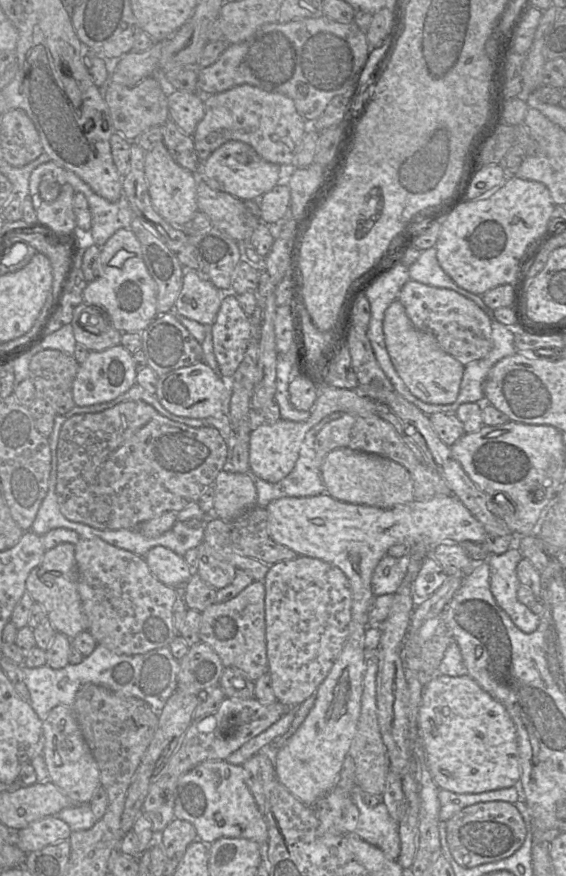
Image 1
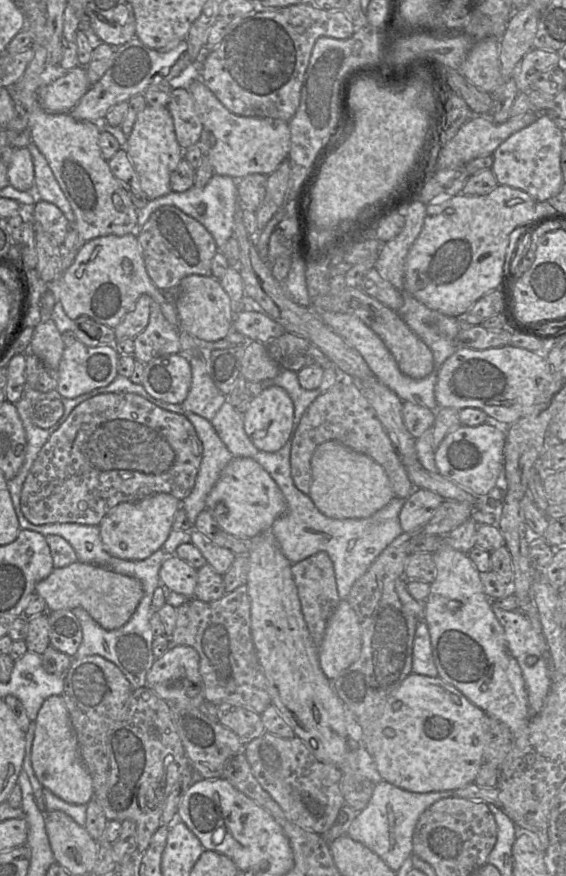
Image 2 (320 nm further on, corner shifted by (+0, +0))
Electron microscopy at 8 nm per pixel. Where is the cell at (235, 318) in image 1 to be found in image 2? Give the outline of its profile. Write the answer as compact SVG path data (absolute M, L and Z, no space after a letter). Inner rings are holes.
M243 310L234 316L233 329L249 340L263 344L280 337L286 331L275 320L261 310Z

